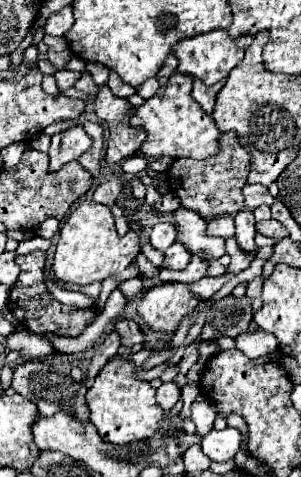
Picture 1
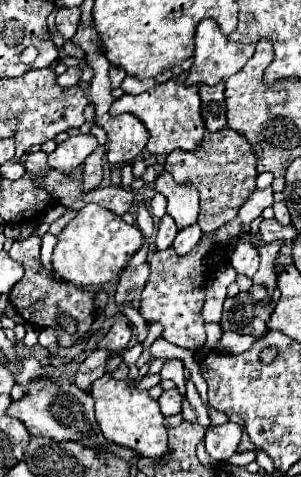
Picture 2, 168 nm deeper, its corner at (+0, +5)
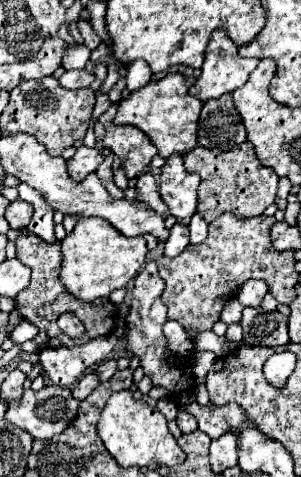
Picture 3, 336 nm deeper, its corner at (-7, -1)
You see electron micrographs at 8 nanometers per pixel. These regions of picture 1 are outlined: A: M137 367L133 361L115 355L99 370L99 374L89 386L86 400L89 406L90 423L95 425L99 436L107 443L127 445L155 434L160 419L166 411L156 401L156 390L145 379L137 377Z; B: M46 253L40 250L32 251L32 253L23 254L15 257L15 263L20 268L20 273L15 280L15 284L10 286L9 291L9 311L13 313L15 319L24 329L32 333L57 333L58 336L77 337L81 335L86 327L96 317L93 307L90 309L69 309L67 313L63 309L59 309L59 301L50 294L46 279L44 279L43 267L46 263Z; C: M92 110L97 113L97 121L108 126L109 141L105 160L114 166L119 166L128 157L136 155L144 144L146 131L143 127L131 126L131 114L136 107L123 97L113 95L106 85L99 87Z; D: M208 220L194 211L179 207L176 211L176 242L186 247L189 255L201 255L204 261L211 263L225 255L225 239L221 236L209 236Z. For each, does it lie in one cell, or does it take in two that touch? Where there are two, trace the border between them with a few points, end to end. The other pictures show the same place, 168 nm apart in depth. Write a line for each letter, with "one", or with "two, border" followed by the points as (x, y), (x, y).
A: one
B: one
C: one
D: one

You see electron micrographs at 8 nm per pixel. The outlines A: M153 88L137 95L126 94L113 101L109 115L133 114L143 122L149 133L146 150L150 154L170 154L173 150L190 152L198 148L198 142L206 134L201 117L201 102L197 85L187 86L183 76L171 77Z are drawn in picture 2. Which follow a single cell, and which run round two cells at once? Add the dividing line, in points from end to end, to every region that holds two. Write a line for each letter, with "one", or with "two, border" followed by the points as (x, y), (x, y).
A: one

